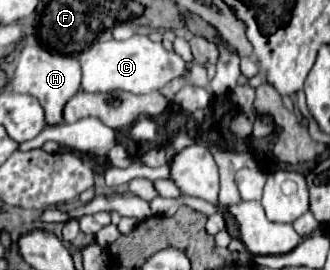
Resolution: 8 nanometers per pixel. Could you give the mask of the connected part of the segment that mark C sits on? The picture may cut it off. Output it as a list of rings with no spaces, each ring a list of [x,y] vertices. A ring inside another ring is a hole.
[[[134,34],[128,40],[108,40],[94,42],[90,50],[80,54],[82,66],[82,90],[84,92],[114,92],[126,90],[132,94],[148,94],[152,90],[160,90],[166,82],[186,72],[186,62],[176,54],[164,50],[162,44],[152,42],[144,34]]]

